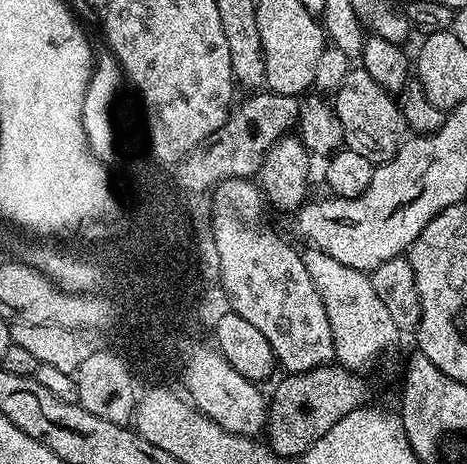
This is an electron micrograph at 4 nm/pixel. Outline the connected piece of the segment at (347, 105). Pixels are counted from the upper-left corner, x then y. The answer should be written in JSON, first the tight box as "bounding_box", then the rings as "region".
{"bounding_box":[334,69,409,165],"region":[[[363,69],[346,73],[342,80],[342,89],[334,92],[334,106],[338,121],[342,121],[344,147],[366,157],[366,161],[373,165],[390,161],[409,134],[406,117],[401,113],[400,104],[394,98],[393,92],[382,89],[382,85],[378,85],[378,81],[374,81],[374,77],[370,77],[370,73]]]}

